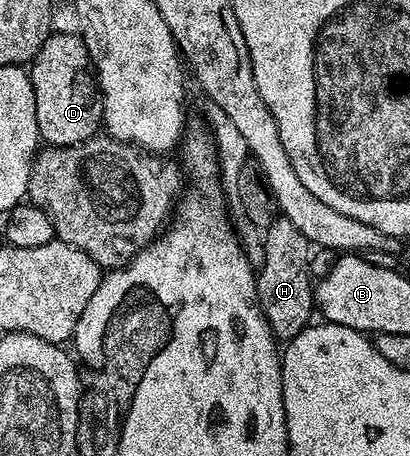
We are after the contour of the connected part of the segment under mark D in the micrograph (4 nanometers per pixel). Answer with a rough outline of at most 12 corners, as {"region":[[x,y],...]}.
{"region":[[52,31],[29,65],[39,139],[100,131],[103,102],[83,37]]}

